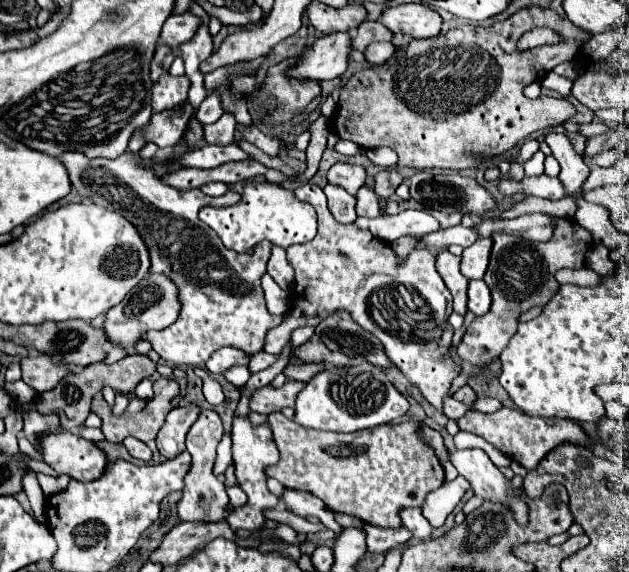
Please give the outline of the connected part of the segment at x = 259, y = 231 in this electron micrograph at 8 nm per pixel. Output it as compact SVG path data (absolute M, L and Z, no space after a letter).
M250 182L246 186L258 186L256 190L244 190L240 202L226 208L202 208L200 218L220 236L226 248L236 252L246 252L262 240L288 248L292 244L308 242L316 236L316 212L310 204L298 200L292 190L270 184L270 182Z

